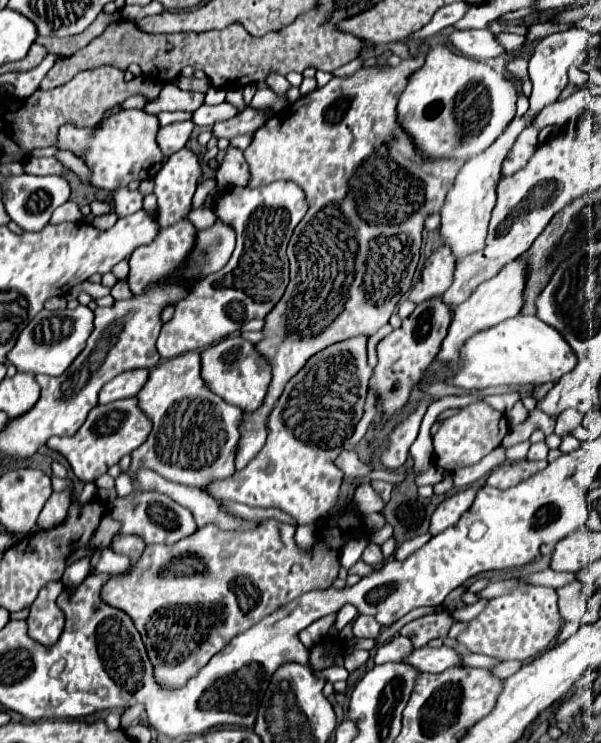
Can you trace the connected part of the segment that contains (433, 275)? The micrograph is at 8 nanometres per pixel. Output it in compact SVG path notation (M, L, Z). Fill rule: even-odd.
M440 247L438 251L434 251L432 257L424 265L420 281L408 293L408 299L414 305L418 305L418 303L424 303L428 299L442 297L444 291L452 285L454 269L456 269L454 261L456 259L448 247Z

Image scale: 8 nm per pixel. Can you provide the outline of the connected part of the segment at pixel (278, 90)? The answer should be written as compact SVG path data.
M270 73L270 77L266 79L266 83L268 83L268 87L270 87L276 95L280 95L280 97L286 97L288 91L290 91L290 83L286 81L286 77L282 77L282 75L278 75L278 73Z

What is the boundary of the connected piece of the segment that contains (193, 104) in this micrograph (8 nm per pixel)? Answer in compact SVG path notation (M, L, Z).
M166 83L160 95L146 105L148 113L162 113L162 111L196 111L204 103L204 93L184 91L174 83Z

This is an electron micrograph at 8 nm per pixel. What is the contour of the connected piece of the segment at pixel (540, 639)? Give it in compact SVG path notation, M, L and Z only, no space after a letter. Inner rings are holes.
M528 587L500 595L470 621L468 629L458 635L458 641L470 653L484 653L502 661L528 661L550 647L562 627L558 609L558 593L552 587Z

